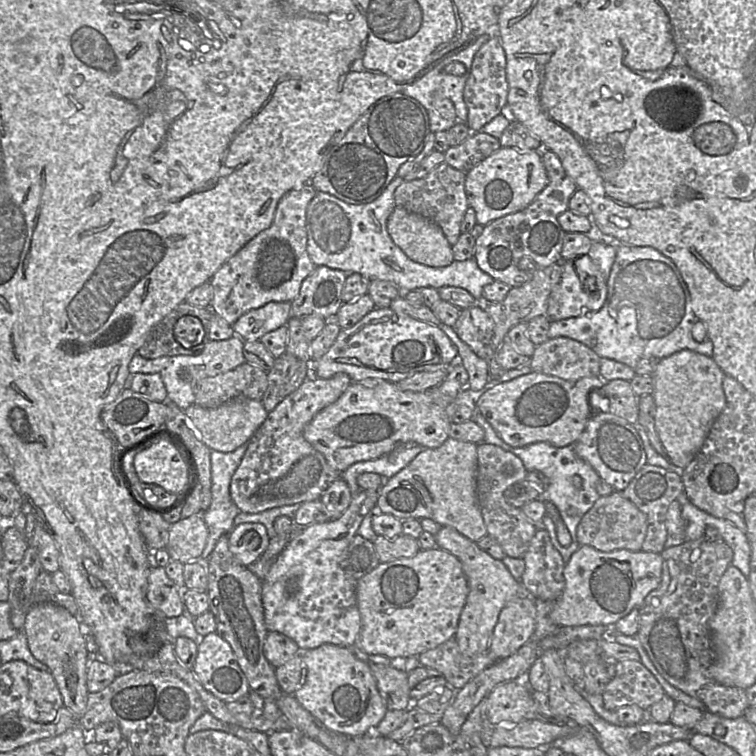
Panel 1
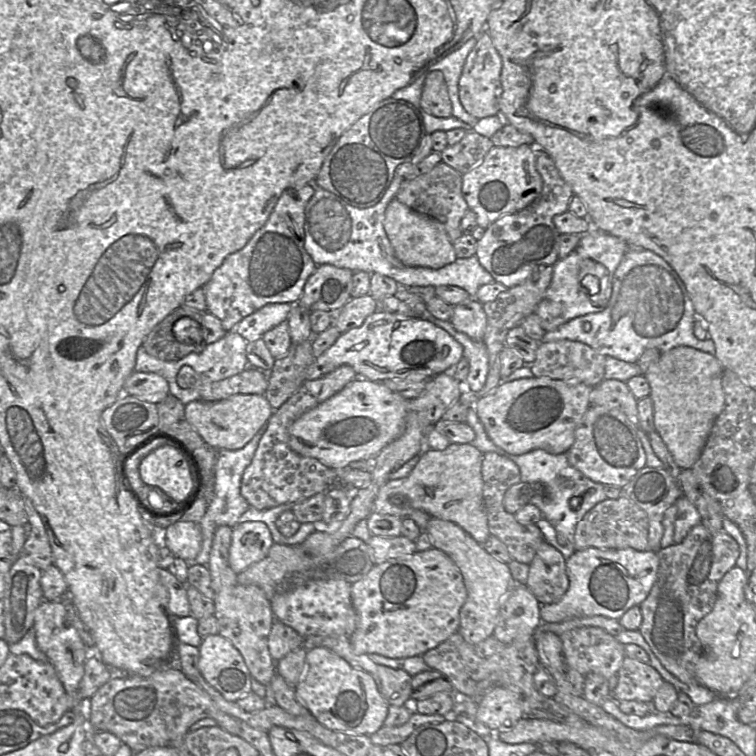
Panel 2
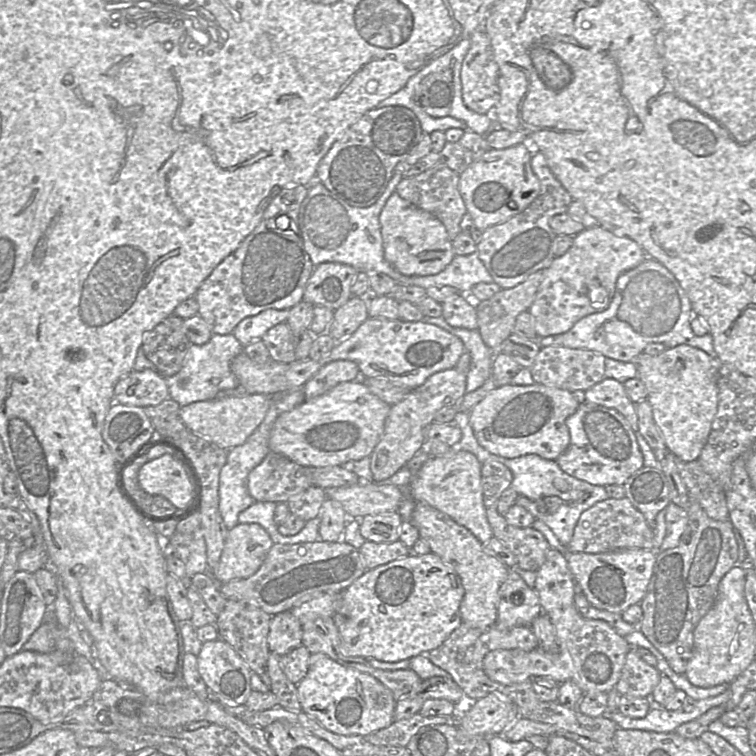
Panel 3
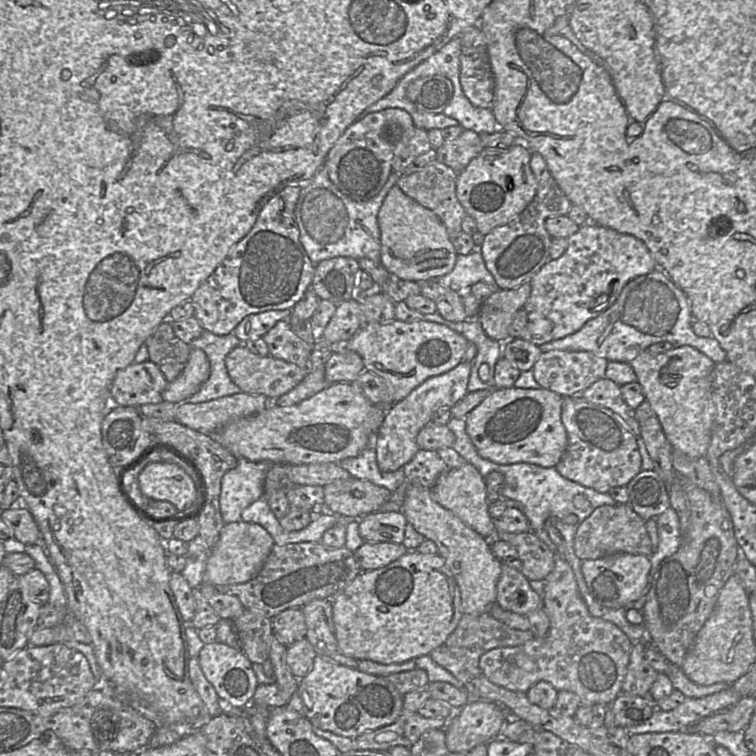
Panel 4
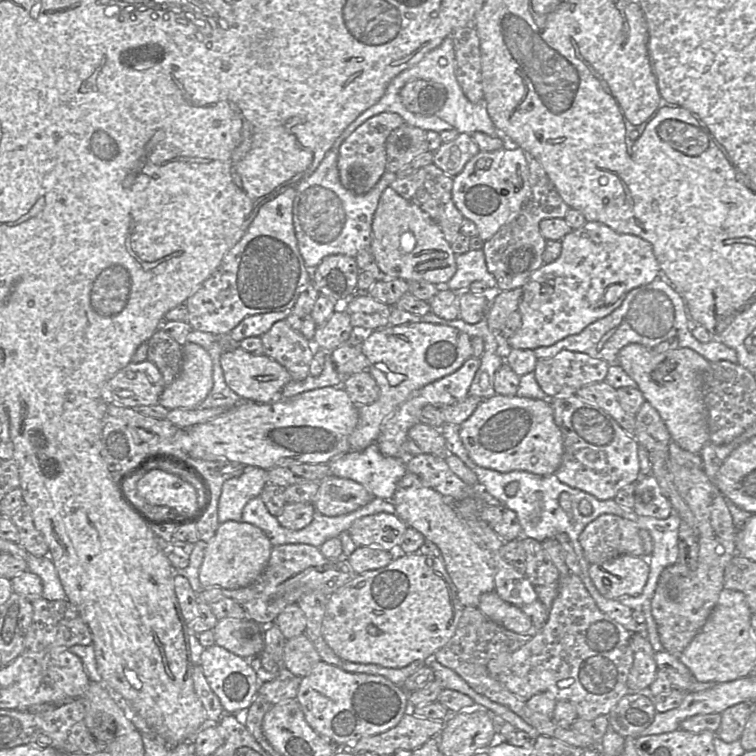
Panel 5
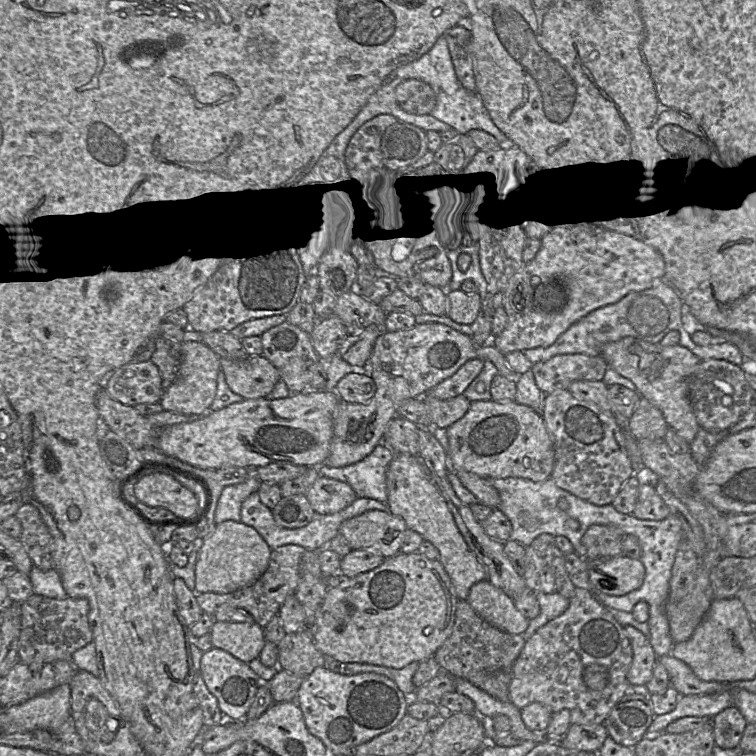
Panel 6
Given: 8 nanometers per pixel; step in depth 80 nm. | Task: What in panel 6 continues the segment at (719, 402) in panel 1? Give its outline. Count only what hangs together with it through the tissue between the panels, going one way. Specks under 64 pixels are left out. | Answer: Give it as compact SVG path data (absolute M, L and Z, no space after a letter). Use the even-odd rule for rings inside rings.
M625 337L606 344L602 349L601 357L610 368L636 385L640 396L662 412L670 428L689 444L693 441L700 426L690 405L688 378L701 362L699 357L680 344L662 346L633 337Z

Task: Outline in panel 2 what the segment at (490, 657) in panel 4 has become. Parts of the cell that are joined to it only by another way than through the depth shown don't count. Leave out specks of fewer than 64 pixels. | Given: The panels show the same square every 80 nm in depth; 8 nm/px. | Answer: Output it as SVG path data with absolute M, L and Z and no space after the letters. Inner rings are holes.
M546 541L542 542L529 564L526 587L540 605L558 602L569 588L566 560ZM581 627L559 636L567 669L586 676L599 674L606 679L618 673L624 646L615 637L598 627Z

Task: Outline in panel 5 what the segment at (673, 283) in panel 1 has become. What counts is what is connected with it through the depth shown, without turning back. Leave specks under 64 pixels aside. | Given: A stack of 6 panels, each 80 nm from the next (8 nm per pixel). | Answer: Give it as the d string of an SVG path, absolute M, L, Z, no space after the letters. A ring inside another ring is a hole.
M657 277L649 284L631 290L619 307L607 316L589 324L579 334L568 336L551 346L538 347L533 350L534 354L537 359L542 359L552 357L560 351L574 351L611 364L617 363L618 353L628 344L638 343L653 349L661 342L676 337L679 347L694 350L710 363L721 360L738 363L734 349L717 340L702 343L693 336L692 321L688 316L686 304L675 289L669 279Z

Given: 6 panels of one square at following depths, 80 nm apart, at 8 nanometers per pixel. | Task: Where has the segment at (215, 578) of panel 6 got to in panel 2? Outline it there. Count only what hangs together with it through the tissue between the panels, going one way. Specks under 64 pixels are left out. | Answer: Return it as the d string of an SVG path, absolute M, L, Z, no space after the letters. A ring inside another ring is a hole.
M259 521L237 524L232 530L229 565L239 574L262 560L274 544L267 525Z

